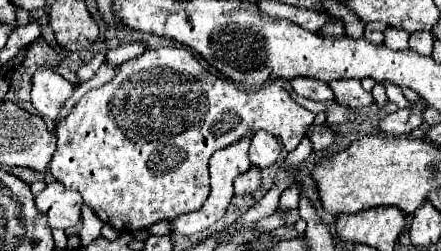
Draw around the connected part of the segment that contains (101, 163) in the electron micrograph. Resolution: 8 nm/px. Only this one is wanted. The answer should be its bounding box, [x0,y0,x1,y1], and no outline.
[49,49,314,231]

